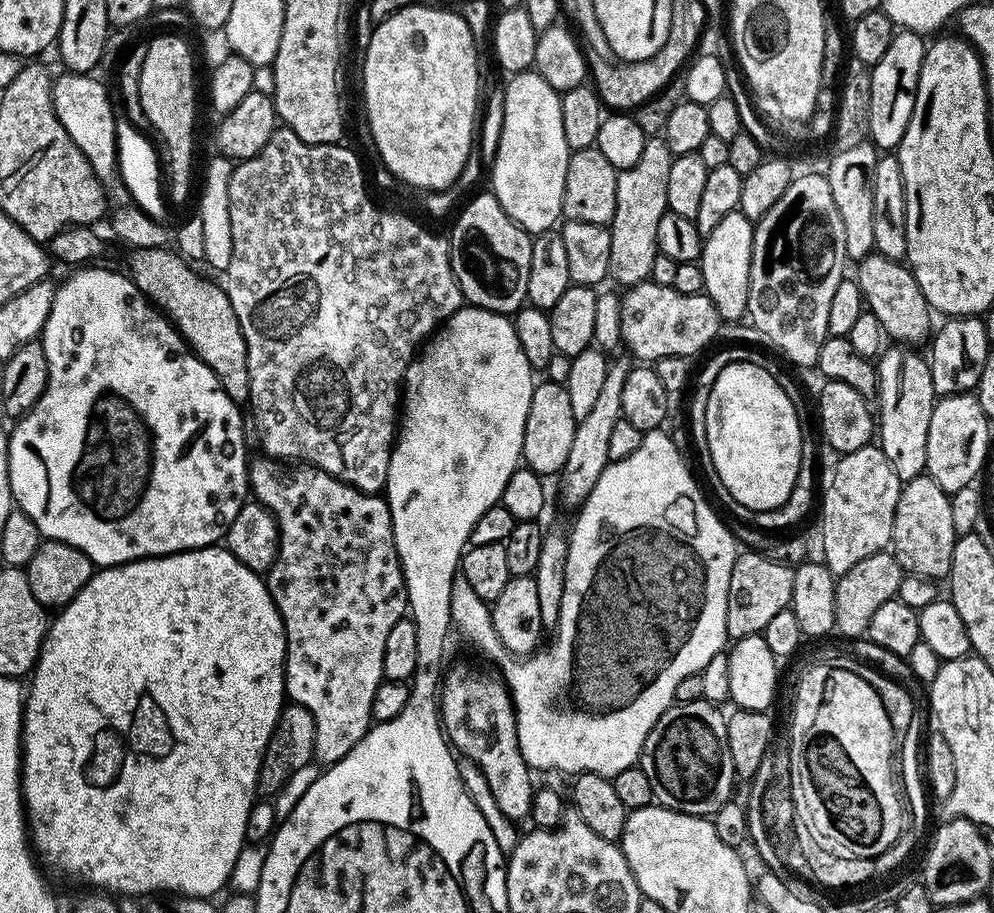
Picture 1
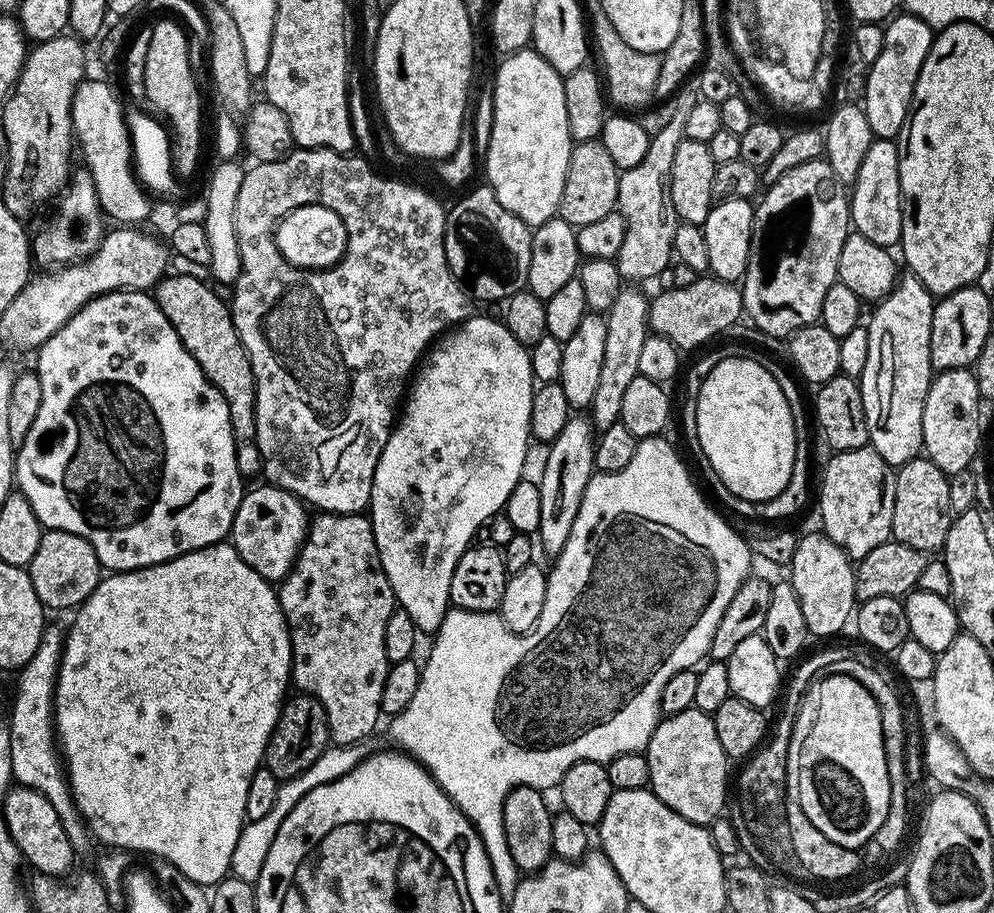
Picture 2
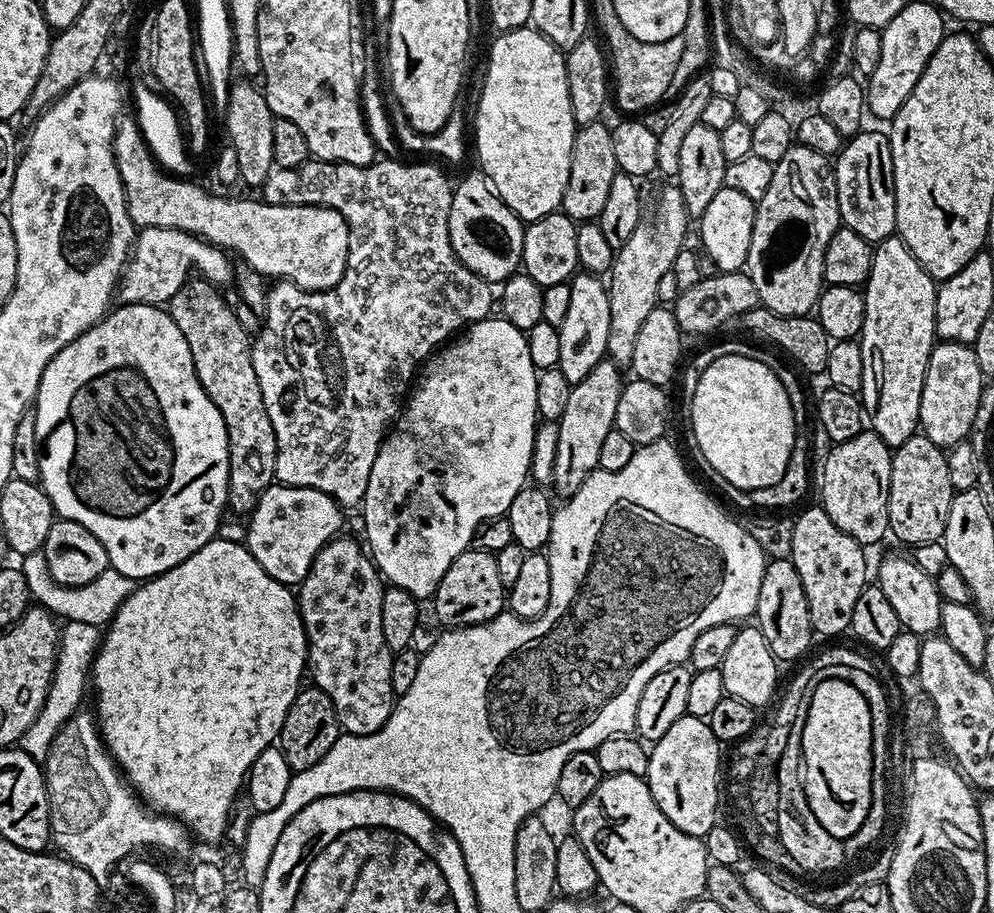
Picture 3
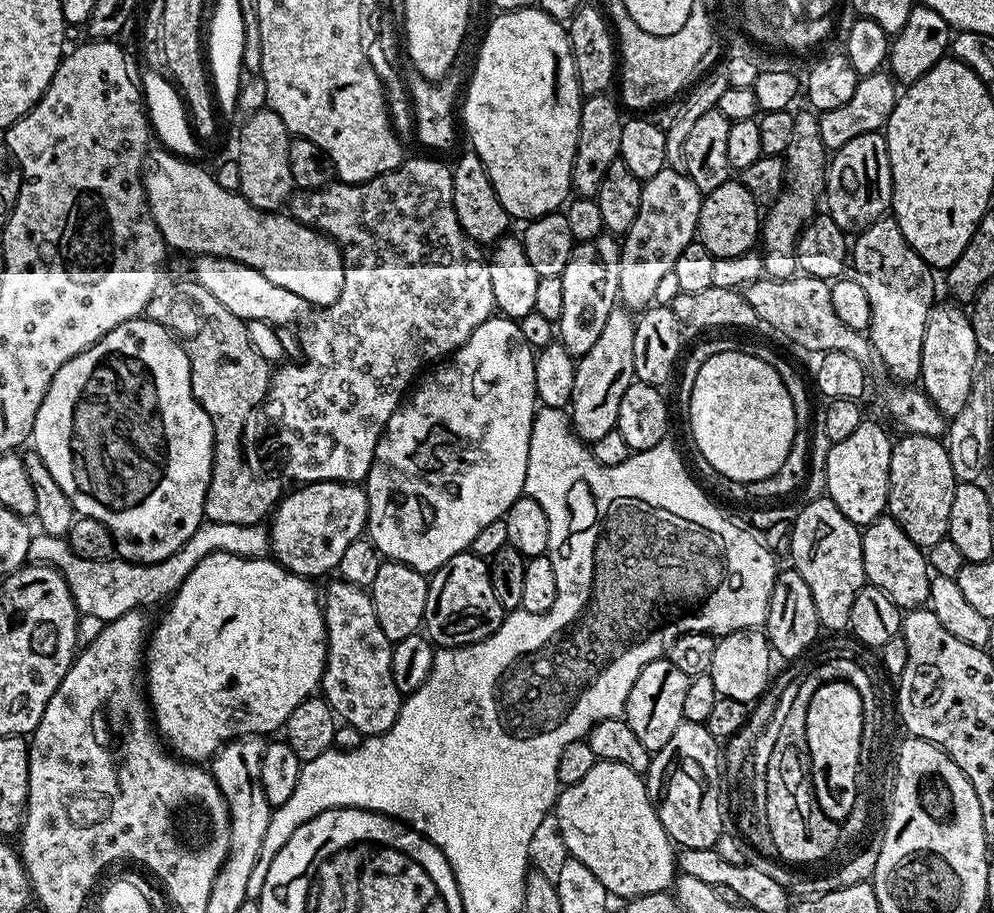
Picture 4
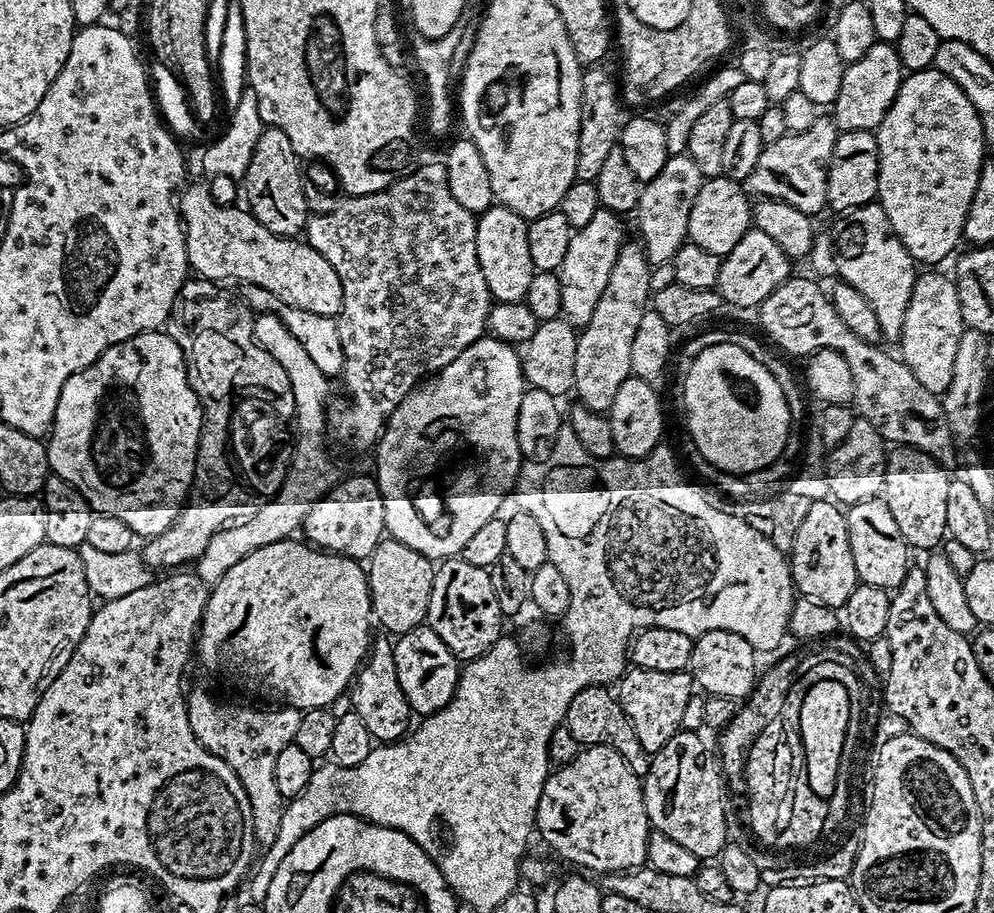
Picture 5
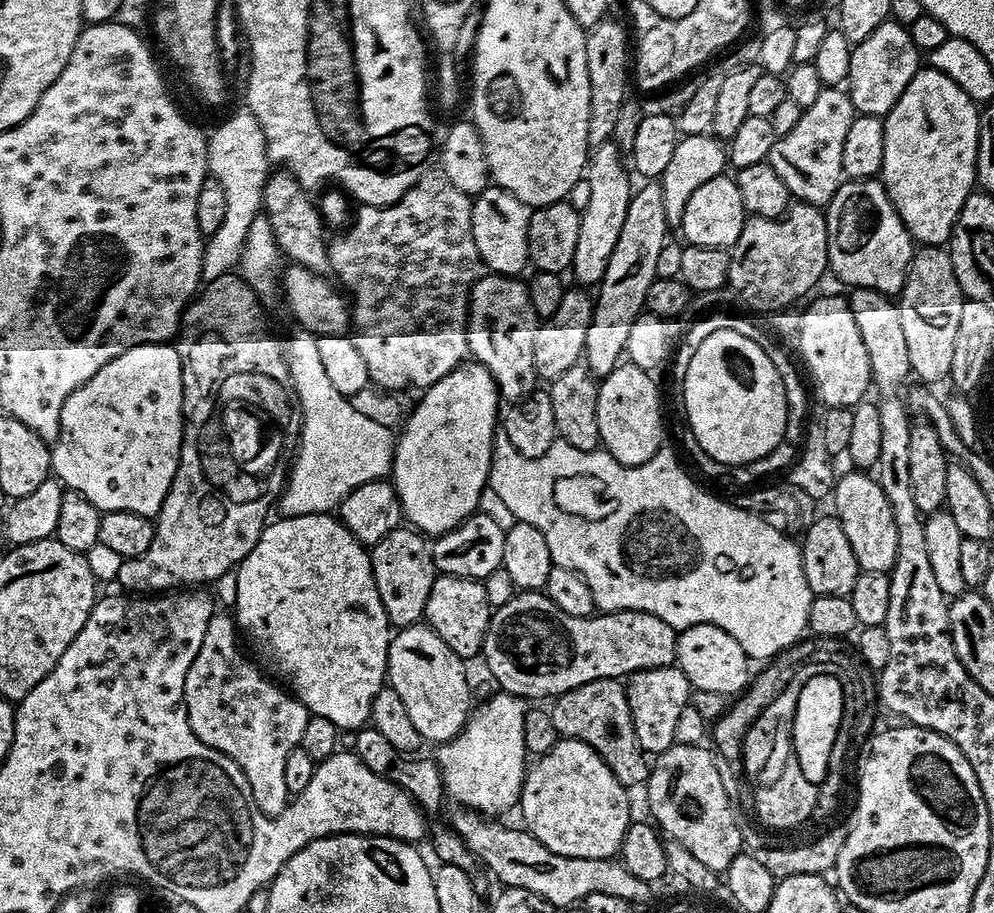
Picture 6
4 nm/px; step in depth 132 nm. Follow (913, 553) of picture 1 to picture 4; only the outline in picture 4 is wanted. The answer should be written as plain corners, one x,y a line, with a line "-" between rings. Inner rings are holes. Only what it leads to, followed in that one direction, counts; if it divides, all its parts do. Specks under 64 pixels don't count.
904,434
892,446
890,458
890,490
887,515
922,550
945,539
950,522
950,506
954,506
957,478
950,466
945,441
934,436

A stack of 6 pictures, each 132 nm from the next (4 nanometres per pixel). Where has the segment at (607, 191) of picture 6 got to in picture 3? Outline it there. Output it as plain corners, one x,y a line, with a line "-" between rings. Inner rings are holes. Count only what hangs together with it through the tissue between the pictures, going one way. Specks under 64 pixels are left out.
576,274
571,281
572,289
570,290
570,307
566,313
566,322
562,322
560,330
560,347
558,353
558,367
560,373
568,379
571,385
582,382
594,366
598,366
600,360
605,359
608,347
606,338
610,338
610,298
605,281
596,274

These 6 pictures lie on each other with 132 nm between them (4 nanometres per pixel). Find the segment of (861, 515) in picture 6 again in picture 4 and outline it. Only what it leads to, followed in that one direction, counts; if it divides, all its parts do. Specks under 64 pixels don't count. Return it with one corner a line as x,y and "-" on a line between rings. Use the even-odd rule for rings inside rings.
881,518
863,529
860,537
864,555
864,574
871,587
882,590
901,610
911,610
928,604
930,569
927,555
906,538
895,520

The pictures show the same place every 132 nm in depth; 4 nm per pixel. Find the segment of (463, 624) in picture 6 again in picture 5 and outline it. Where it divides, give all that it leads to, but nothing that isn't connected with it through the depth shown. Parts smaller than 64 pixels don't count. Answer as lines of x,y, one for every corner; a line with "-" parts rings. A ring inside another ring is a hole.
449,558
437,567
426,624
438,634
438,638
442,638
442,642
446,642
457,661
467,662
493,651
502,636
500,623
498,597
494,595
487,568
470,566
470,562
459,558

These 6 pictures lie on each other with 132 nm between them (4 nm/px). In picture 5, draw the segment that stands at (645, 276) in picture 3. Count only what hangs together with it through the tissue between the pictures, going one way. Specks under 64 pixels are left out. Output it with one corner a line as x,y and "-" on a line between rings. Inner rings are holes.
672,154
669,155
666,166
662,166
662,174
658,174
658,178
647,181
641,187
634,219
640,227
638,240
648,255
649,265
671,262
674,254
678,254
678,250
688,240
690,210
694,210
694,198
698,198
698,190
705,179
702,170
698,170
698,166
688,155

